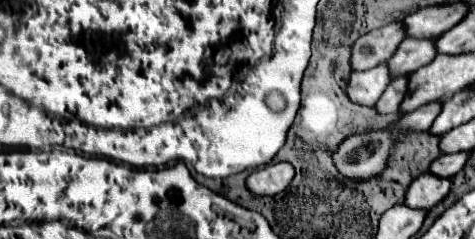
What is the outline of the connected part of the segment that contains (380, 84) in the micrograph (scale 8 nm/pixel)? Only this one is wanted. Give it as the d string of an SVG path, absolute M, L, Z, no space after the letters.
M379 65L369 73L351 73L349 85L347 85L347 97L357 105L371 107L377 103L377 99L389 85L389 79L391 77L387 71L387 65Z

